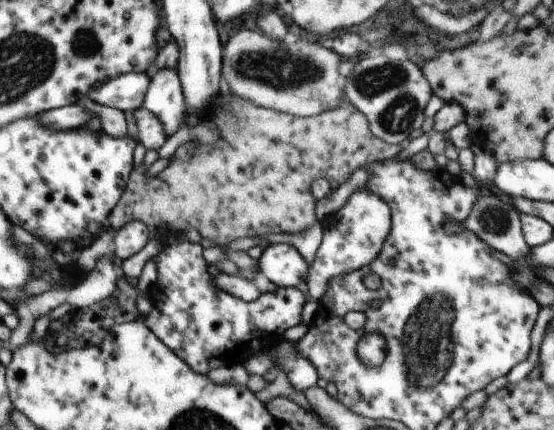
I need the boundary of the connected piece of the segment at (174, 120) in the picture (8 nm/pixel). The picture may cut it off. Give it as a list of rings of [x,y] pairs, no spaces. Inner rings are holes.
[[[157,70],[150,79],[143,106],[163,122],[167,137],[184,126],[185,96],[177,70]]]

